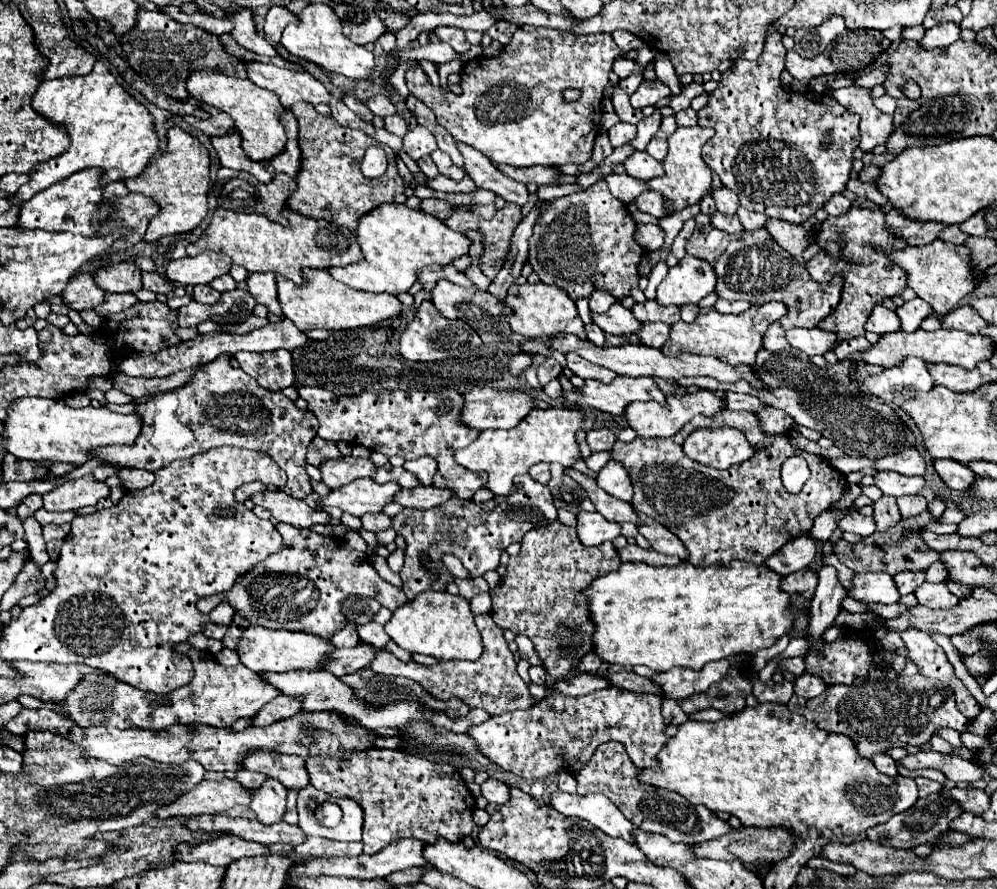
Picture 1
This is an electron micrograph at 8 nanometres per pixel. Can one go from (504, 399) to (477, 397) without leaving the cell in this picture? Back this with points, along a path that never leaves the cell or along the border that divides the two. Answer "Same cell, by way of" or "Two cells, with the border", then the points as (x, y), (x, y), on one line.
Same cell, by way of (491, 394)

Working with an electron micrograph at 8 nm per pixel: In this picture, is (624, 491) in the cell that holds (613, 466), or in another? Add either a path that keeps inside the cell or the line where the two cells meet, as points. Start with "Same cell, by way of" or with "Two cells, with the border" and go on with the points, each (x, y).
Same cell, by way of (624, 479)

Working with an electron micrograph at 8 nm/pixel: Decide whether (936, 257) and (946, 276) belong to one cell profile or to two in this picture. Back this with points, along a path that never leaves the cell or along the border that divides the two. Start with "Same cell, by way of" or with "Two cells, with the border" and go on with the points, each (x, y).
Same cell, by way of (937, 267)

